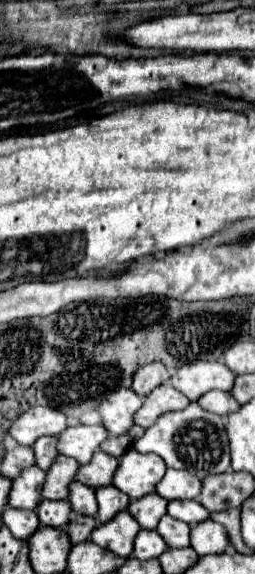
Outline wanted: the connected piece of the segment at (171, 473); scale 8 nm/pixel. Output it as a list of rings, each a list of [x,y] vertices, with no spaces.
[[[168,468],[164,478],[156,484],[156,494],[166,500],[184,500],[196,498],[200,494],[200,480],[186,470]]]

